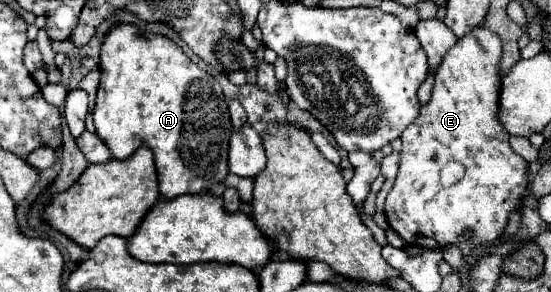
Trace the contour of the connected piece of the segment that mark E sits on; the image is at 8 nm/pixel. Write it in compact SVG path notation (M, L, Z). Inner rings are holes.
M474 26L470 34L458 38L436 68L430 100L422 106L418 120L400 136L400 170L386 198L386 218L390 228L408 244L444 248L458 242L464 230L472 230L480 244L494 242L504 234L510 210L520 204L526 194L528 164L512 152L508 144L510 134L496 120L500 54L500 38L492 30L486 30L486 26Z

